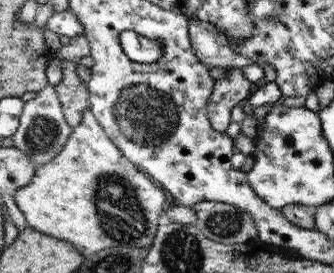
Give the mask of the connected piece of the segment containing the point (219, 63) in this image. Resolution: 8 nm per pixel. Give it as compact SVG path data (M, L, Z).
M190 19L189 21L189 39L193 46L193 51L198 57L198 60L205 66L212 66L216 68L234 68L242 69L248 64L254 64L253 60L242 56L240 53L235 53L228 45L227 38L224 34L220 34L214 28L210 28L200 21Z

